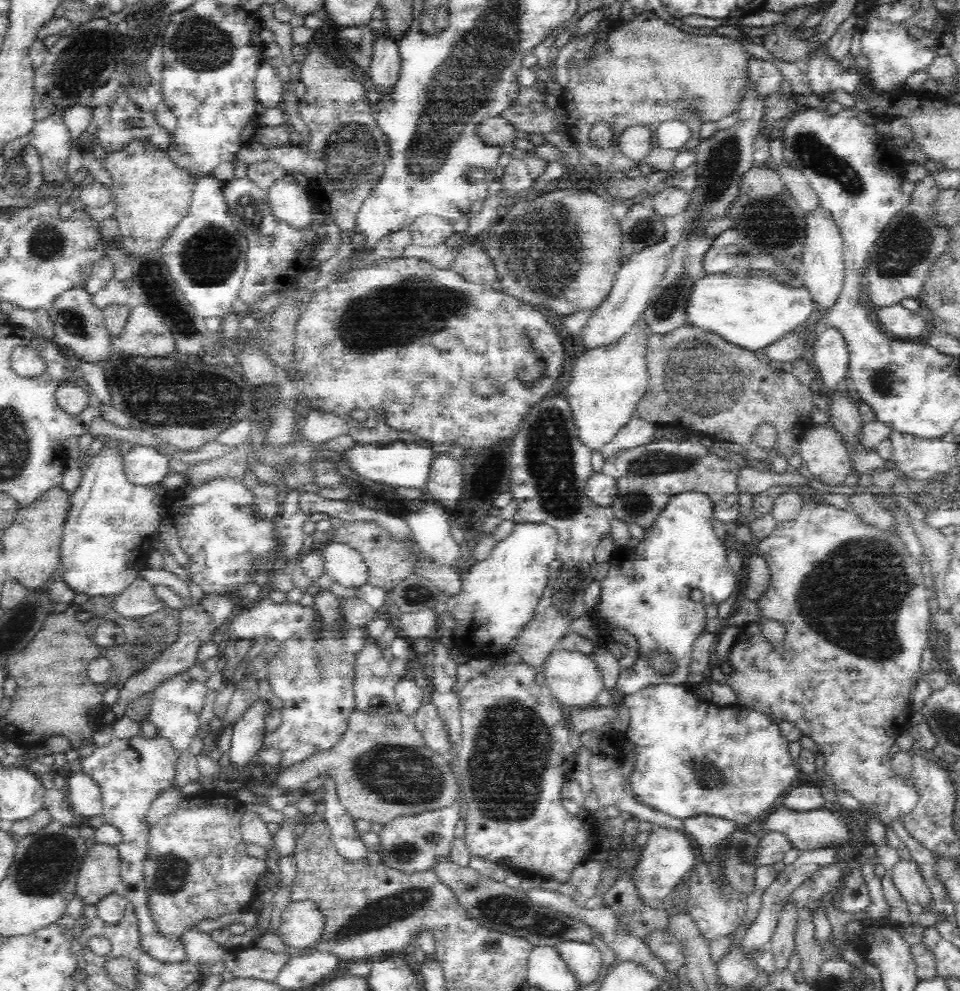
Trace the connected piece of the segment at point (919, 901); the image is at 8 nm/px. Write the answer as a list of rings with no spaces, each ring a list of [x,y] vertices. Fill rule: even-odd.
[[[898,861],[898,864],[890,872],[892,882],[902,900],[911,905],[919,905],[920,908],[930,910],[932,901],[930,901],[930,891],[926,888],[926,882],[918,866],[914,861]]]

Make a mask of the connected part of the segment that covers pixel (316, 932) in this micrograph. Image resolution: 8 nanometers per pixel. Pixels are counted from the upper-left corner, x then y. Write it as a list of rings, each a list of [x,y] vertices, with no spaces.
[[[311,900],[290,902],[281,913],[277,936],[292,948],[316,947],[322,939],[325,916]]]

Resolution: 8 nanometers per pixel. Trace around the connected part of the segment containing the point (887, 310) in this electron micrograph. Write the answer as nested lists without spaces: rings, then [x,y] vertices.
[[[895,304],[876,310],[876,318],[882,324],[886,335],[900,340],[910,340],[917,336],[925,336],[930,325],[916,311],[911,311]]]

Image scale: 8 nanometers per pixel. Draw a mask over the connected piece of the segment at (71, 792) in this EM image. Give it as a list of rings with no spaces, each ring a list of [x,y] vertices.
[[[84,772],[66,778],[65,795],[69,809],[80,818],[94,818],[101,814],[101,792],[97,784]]]

